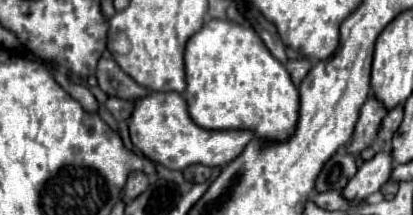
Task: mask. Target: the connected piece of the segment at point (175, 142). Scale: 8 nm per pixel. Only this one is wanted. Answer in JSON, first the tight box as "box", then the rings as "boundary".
{"box":[128,92,254,170],"boundary":[[[150,92],[138,100],[128,128],[132,142],[142,150],[142,154],[168,170],[182,170],[190,164],[204,164],[210,168],[224,166],[254,138],[252,130],[206,130],[196,126],[188,114],[186,102],[182,102],[182,96],[176,92]]]}

